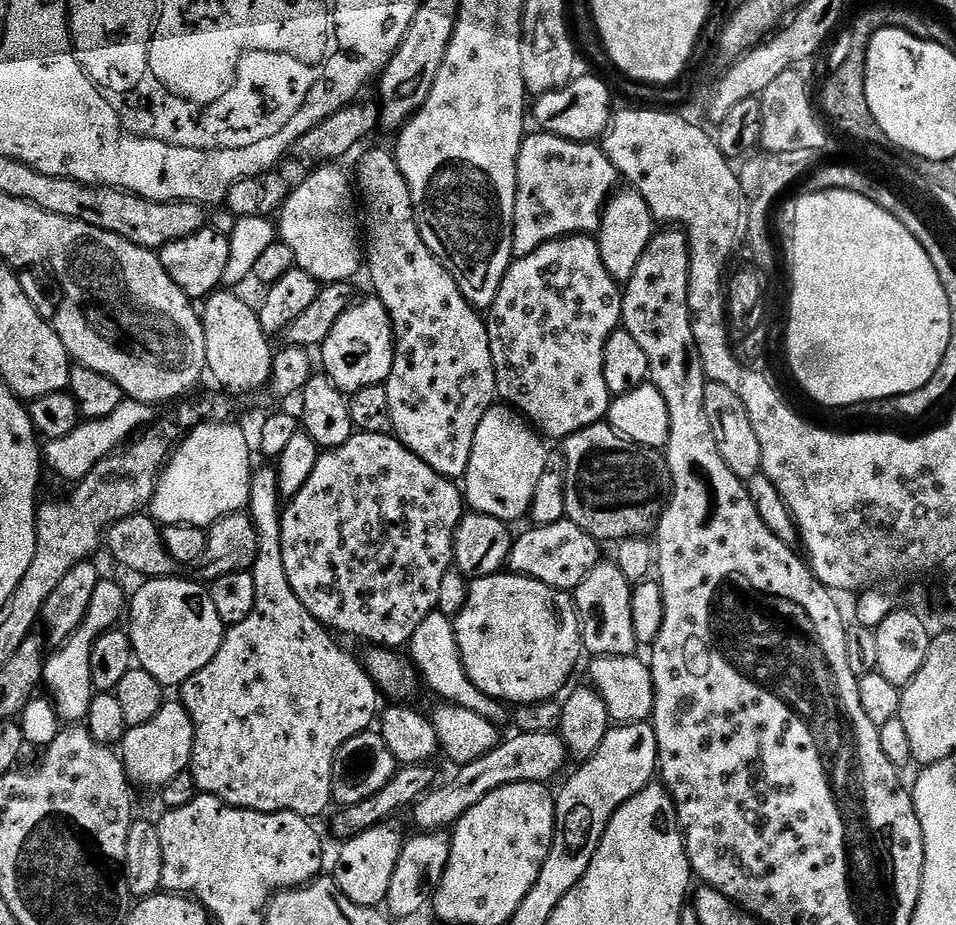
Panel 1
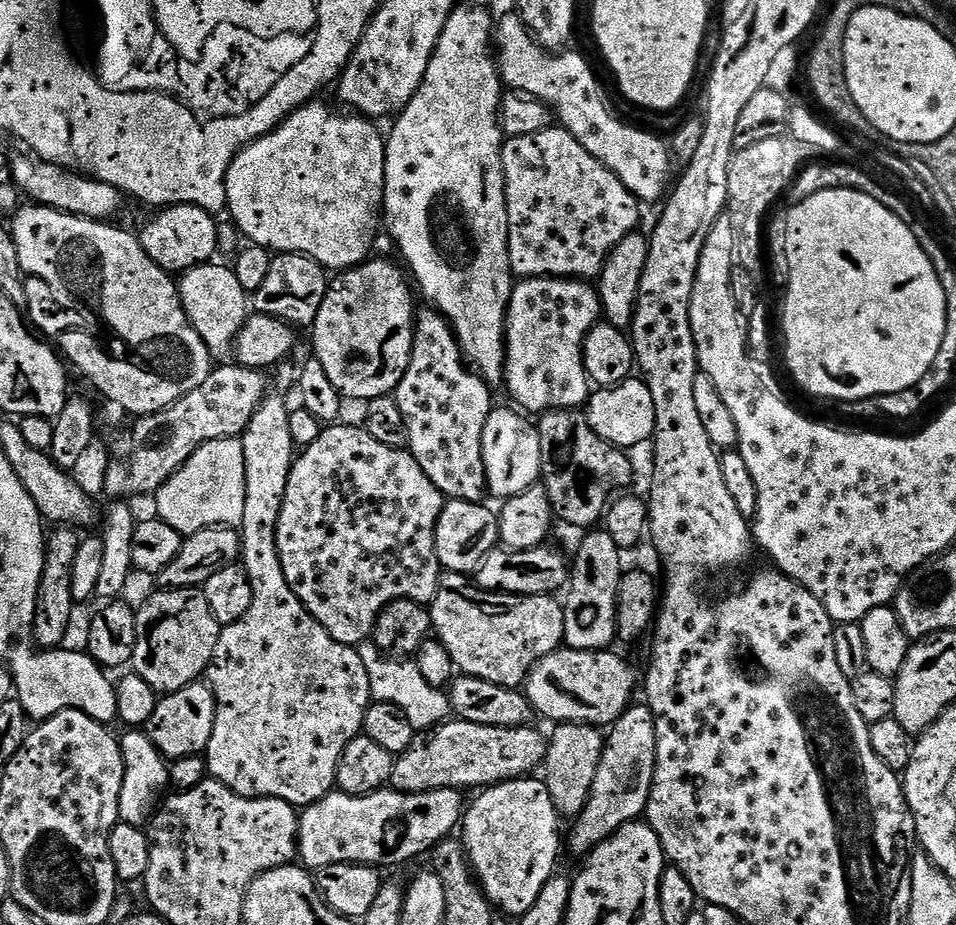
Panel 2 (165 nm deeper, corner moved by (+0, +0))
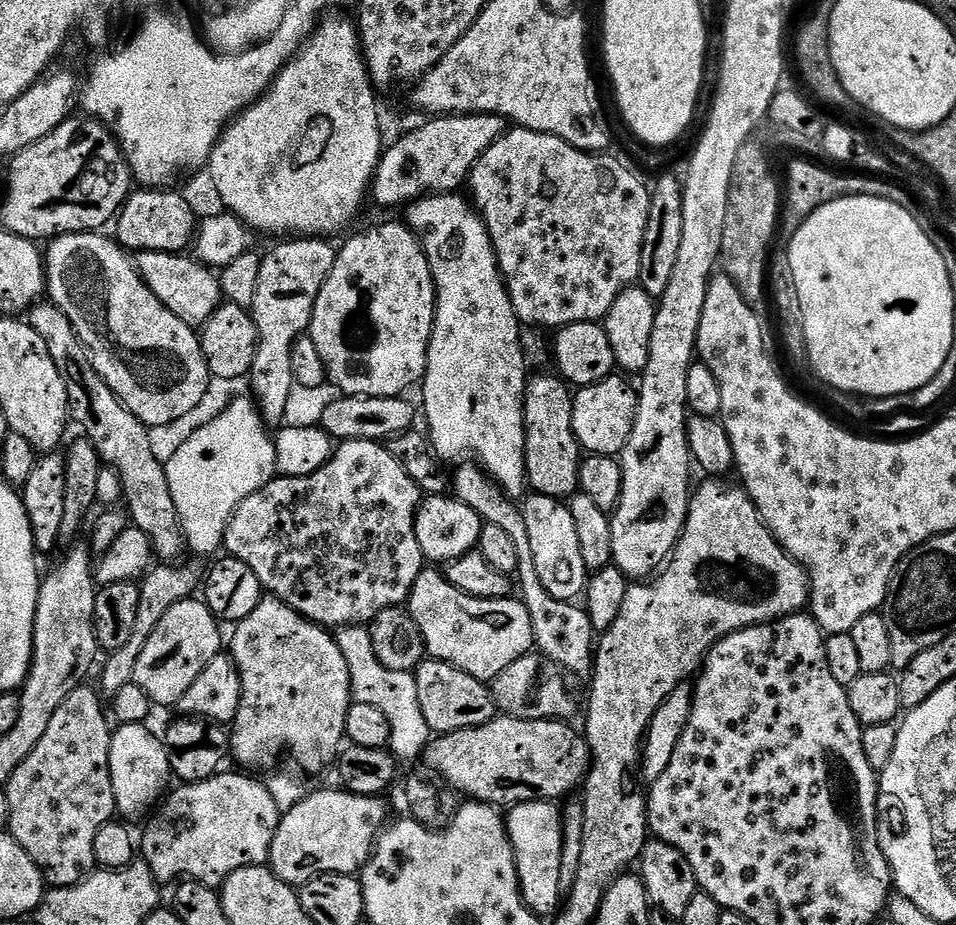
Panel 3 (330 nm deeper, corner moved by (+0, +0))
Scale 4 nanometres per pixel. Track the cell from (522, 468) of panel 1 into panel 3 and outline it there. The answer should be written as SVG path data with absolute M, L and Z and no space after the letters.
M531 493L525 497L522 507L526 528L530 535L530 546L534 553L536 571L550 596L562 601L575 601L585 593L590 579L588 567L583 561L578 528L569 505L552 496Z

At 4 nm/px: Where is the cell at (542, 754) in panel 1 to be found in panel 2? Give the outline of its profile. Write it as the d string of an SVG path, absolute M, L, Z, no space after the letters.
M383 788L366 796L350 796L345 792L333 790L323 799L308 805L299 815L297 843L301 863L310 870L344 863L371 864L379 868L402 864L424 851L427 853L454 832L453 828L461 823L464 812L462 796L463 793L455 788L413 793Z

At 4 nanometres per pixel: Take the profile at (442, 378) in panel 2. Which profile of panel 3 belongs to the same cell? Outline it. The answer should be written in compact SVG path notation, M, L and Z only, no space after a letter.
M464 462L459 465L456 474L451 477L450 484L454 489L454 496L471 510L476 511L484 522L499 526L506 530L514 541L518 550L518 566L515 575L520 582L519 595L527 610L531 614L531 625L534 626L535 647L551 663L558 665L569 675L574 674L587 679L592 673L593 654L596 645L596 631L589 620L587 611L577 603L562 601L555 596L550 596L546 590L534 564L534 553L530 546L530 535L526 528L524 509L508 493L475 462Z

